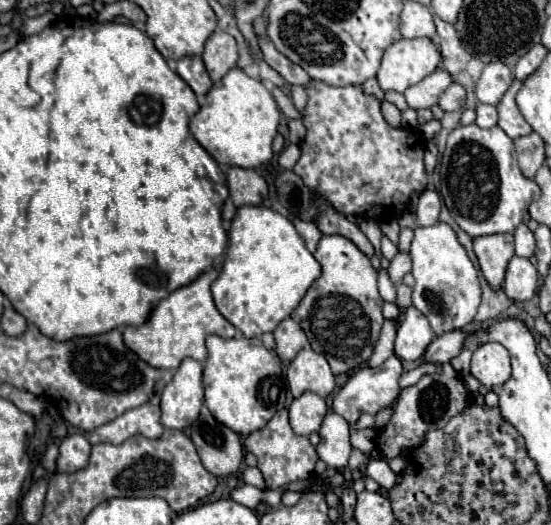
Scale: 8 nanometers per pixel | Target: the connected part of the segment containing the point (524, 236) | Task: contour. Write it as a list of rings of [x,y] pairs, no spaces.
[[[519,225],[515,229],[515,255],[519,257],[531,257],[535,251],[535,237],[529,231],[527,225]]]

